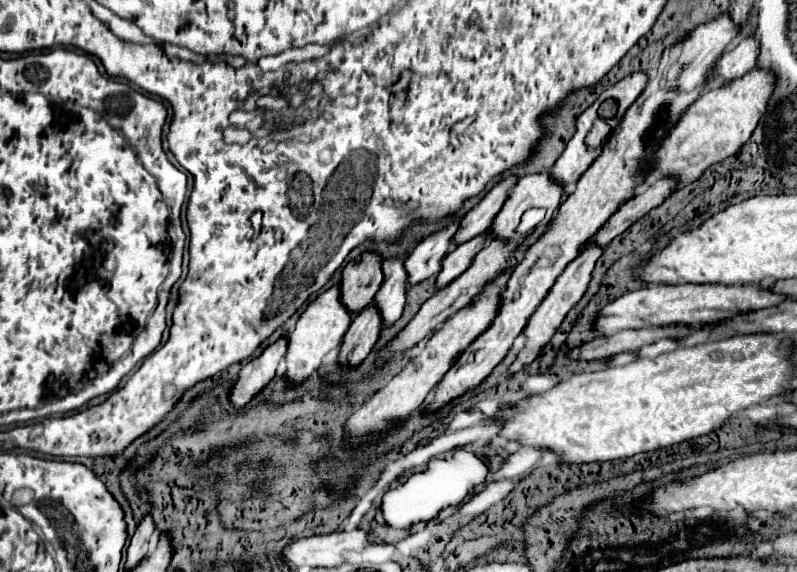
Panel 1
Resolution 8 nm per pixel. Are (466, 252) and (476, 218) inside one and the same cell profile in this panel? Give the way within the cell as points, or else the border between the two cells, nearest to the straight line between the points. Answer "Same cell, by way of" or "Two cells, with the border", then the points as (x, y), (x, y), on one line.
Two cells, with the border (455, 245), (466, 243), (468, 240), (474, 238), (474, 236), (479, 236), (482, 232), (488, 231)

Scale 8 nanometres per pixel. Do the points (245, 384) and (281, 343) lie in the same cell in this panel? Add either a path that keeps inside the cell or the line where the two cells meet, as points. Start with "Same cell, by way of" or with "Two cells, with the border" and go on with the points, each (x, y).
Same cell, by way of (265, 367)

